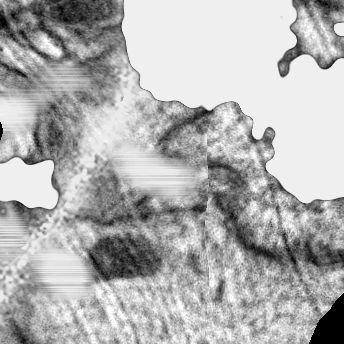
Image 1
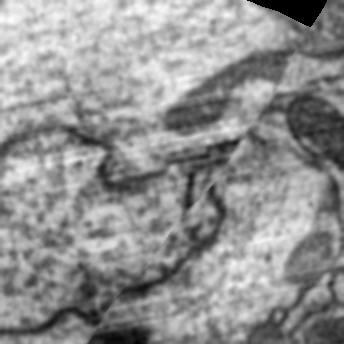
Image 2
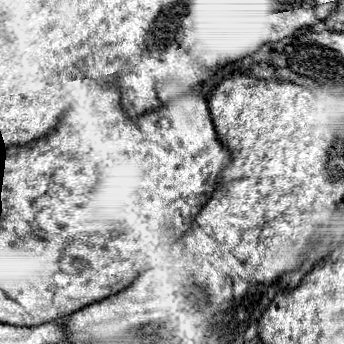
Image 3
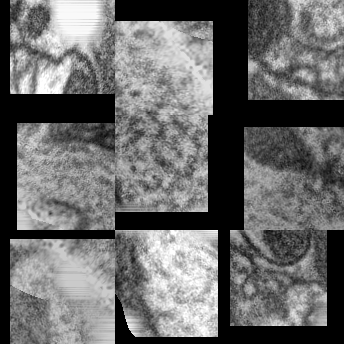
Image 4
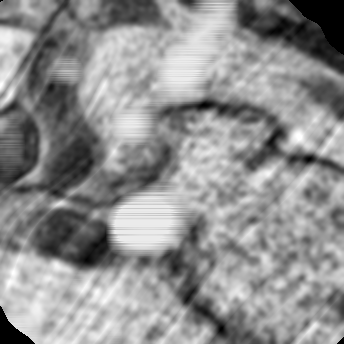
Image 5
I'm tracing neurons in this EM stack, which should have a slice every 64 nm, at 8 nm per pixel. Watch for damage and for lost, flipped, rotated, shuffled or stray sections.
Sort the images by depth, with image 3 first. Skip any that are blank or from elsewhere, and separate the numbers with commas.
3, 2, 1, 5, 4

